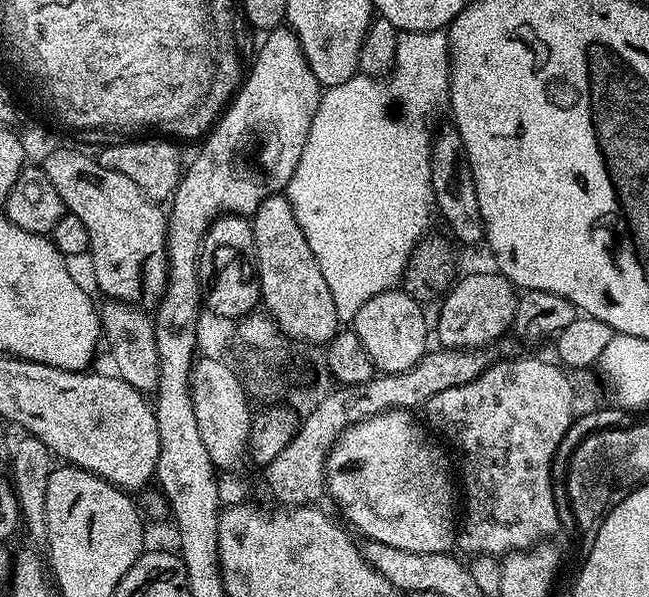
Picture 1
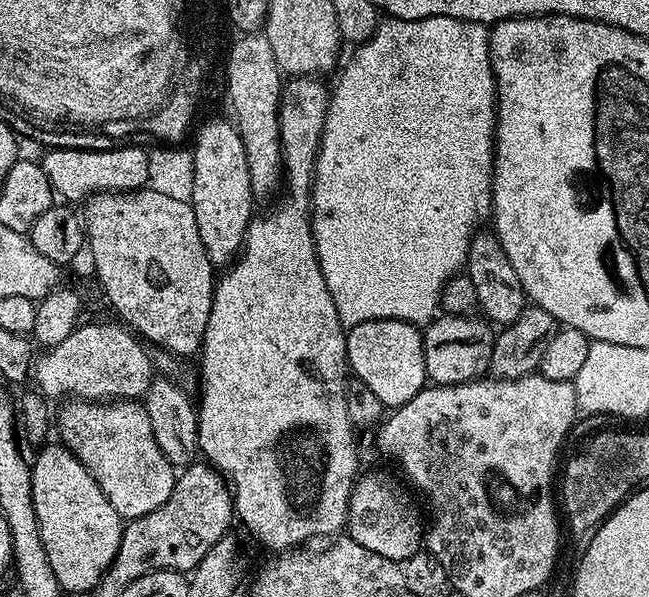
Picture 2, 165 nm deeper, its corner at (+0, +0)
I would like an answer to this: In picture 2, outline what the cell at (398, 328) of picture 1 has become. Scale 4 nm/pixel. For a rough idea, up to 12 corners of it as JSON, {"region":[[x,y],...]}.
{"region":[[415,324],[351,325],[351,375],[385,409],[426,387],[424,337]]}

